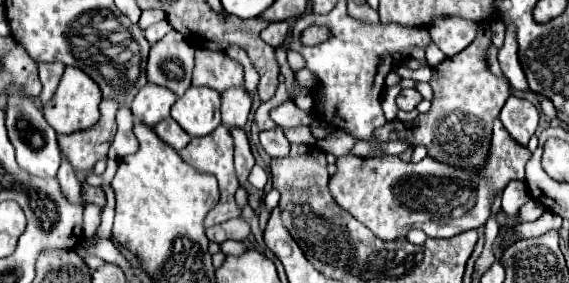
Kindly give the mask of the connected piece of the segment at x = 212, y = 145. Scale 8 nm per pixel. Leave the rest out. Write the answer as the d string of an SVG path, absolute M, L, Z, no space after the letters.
M220 125L216 127L210 135L204 135L204 137L194 137L182 151L180 151L180 157L192 165L196 171L200 173L206 173L206 175L212 175L216 177L218 181L218 187L220 187L220 201L216 203L216 207L206 215L204 219L204 227L214 227L218 223L224 223L228 219L234 219L234 217L240 217L240 209L236 207L234 203L234 193L236 189L240 187L238 185L238 179L234 175L234 163L232 163L232 151L234 151L234 141L232 141L232 135L228 131L228 127Z

